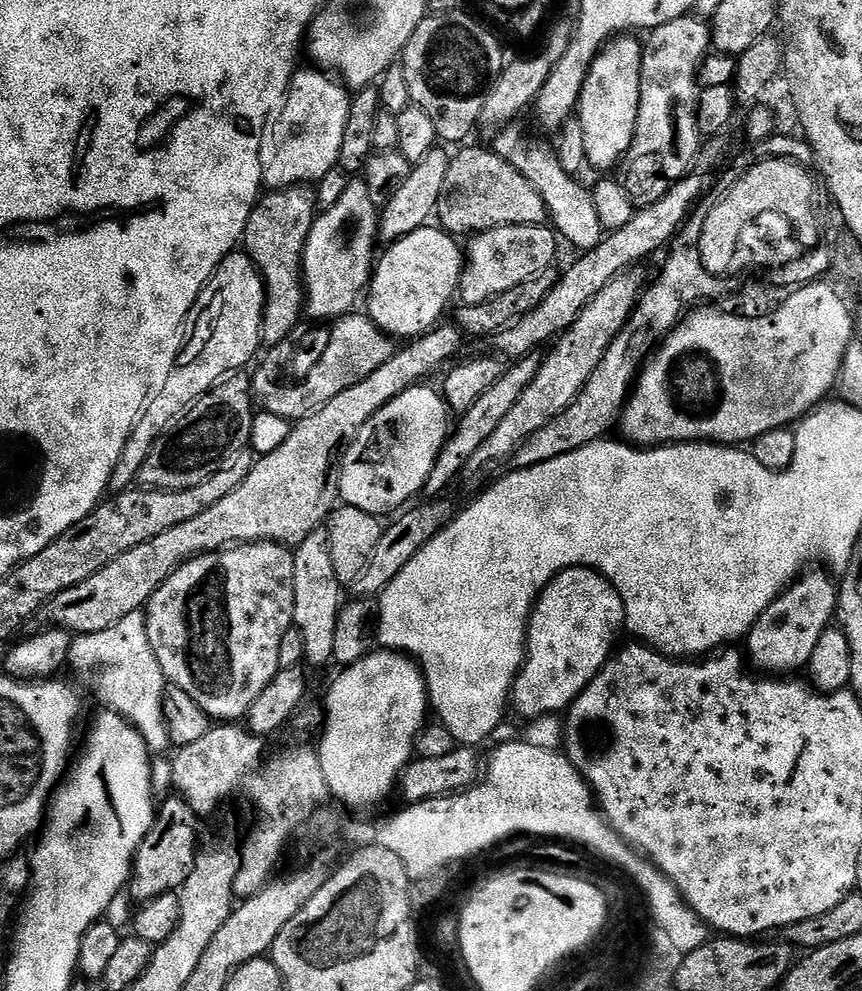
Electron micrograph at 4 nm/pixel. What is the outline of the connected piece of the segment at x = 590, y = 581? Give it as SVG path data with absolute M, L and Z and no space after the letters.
M567 568L566 571L558 573L556 577L548 583L548 587L537 596L536 602L532 606L532 617L528 620L528 630L526 633L524 665L520 667L520 672L516 675L515 686L512 688L511 707L513 709L517 708L517 710L524 715L524 718L535 718L537 716L550 716L563 713L578 699L582 694L582 690L586 690L586 686L590 686L590 682L594 682L594 678L606 666L606 662L612 659L614 649L617 647L616 635L618 635L620 631L623 633L625 628L626 617L624 615L624 603L622 602L622 598L618 594L618 590L614 590L612 583L608 581L603 574L594 571L592 568Z

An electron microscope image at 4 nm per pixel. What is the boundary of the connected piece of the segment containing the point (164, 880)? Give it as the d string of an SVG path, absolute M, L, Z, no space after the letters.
M172 794L168 801L156 809L156 820L150 826L150 834L142 838L142 846L136 851L136 861L132 863L130 892L139 902L147 902L167 892L179 893L181 886L190 878L198 851L196 844L196 823L198 817L194 810L179 794Z

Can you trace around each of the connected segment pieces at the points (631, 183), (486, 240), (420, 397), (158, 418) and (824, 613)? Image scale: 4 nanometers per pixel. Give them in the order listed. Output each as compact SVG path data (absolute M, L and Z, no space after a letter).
M699 15L679 16L663 28L651 29L649 40L644 44L642 74L640 75L640 101L638 102L638 122L636 137L627 156L618 165L618 176L628 191L633 205L645 208L658 198L662 198L689 172L693 171L702 152L702 133L700 131L700 93L698 77L700 65L712 48L711 27Z
M500 225L473 235L466 244L466 267L460 276L458 296L466 304L487 304L490 298L522 286L530 278L549 271L556 260L558 236L551 227Z
M428 386L398 394L362 426L340 466L340 500L344 504L377 514L395 513L409 503L411 496L423 493L426 478L430 478L430 470L434 470L434 462L450 435L450 413L443 395L424 387Z
M234 251L220 263L207 286L200 291L196 308L201 311L200 317L198 312L196 325L194 320L174 370L170 378L166 378L166 386L148 401L148 407L140 415L130 438L126 438L126 446L122 446L122 458L118 458L118 466L114 466L110 485L113 493L129 491L137 483L142 462L150 458L154 442L158 442L164 432L221 380L244 370L252 355L262 348L260 327L264 321L264 279L247 252Z
M822 568L803 573L781 592L778 599L770 602L766 610L762 610L762 618L754 622L752 631L746 637L746 656L757 673L772 678L788 678L799 673L796 672L799 668L800 671L807 669L814 649L821 641L823 632L833 623L836 614L838 584L827 574L830 575Z

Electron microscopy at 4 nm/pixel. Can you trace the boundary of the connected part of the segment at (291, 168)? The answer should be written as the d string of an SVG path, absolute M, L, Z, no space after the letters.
M301 67L293 74L288 97L275 121L276 153L264 169L263 187L268 190L288 188L291 184L311 185L340 162L342 134L346 134L346 118L350 118L352 96L339 79L323 70L307 67Z

